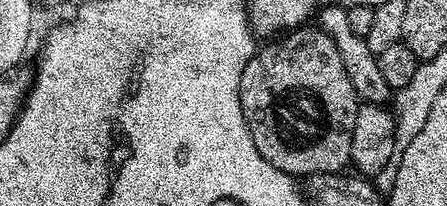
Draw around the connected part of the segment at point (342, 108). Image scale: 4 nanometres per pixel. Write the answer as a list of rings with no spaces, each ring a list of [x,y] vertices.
[[[304,24],[268,42],[271,43],[264,50],[256,49],[252,53],[251,59],[243,64],[241,84],[237,87],[241,108],[243,109],[243,120],[251,133],[251,142],[257,144],[259,157],[264,158],[268,166],[277,168],[282,174],[290,174],[292,176],[300,176],[299,174],[304,174],[304,176],[338,174],[346,171],[351,161],[353,124],[357,121],[357,112],[359,111],[361,100],[355,95],[353,84],[349,84],[349,76],[345,76],[345,64],[341,64],[341,52],[337,52],[337,46],[333,44],[333,40],[324,30],[320,30],[311,24]]]

